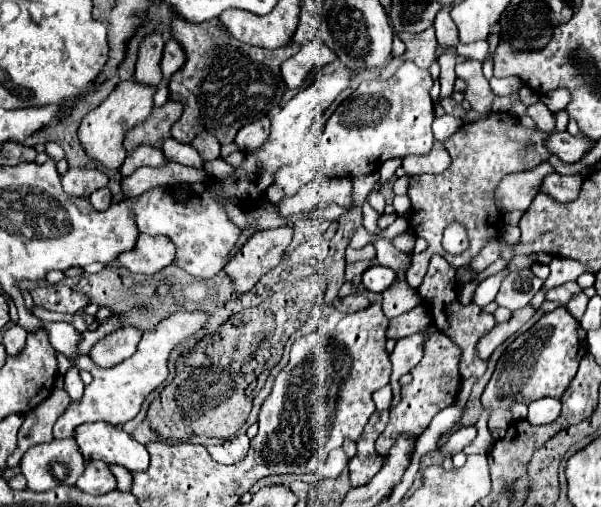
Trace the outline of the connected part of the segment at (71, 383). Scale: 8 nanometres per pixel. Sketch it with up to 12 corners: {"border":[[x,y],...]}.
{"border":[[71,366],[65,374],[65,390],[73,402],[83,396],[79,368]]}

